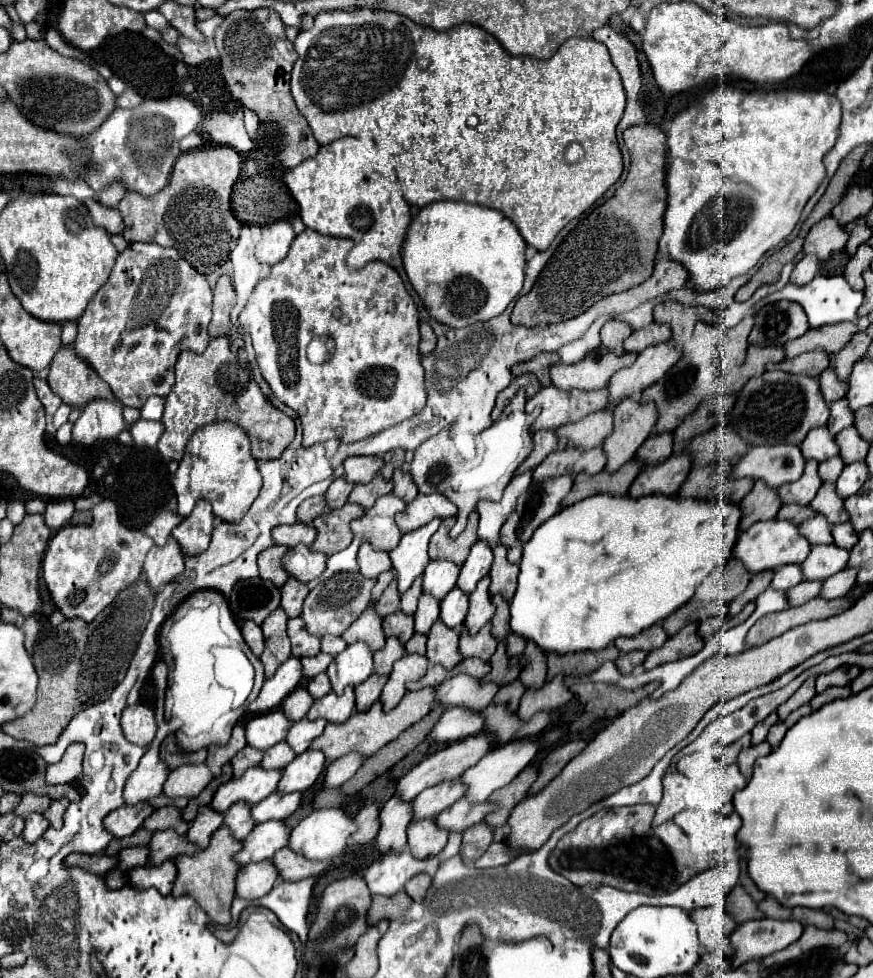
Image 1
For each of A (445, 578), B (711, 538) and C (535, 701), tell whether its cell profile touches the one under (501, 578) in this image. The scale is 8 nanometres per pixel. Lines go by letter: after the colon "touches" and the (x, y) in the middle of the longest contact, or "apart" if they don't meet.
A: apart
B: touches (517, 582)
C: apart

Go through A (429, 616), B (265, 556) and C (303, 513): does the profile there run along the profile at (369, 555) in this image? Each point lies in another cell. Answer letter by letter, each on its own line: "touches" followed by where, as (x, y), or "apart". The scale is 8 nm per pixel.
A: apart
B: apart
C: apart

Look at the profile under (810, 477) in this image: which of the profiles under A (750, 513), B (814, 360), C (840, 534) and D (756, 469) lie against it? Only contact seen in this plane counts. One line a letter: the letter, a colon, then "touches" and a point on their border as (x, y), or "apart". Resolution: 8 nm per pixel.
A: touches (780, 497)
B: apart
C: apart
D: touches (796, 479)

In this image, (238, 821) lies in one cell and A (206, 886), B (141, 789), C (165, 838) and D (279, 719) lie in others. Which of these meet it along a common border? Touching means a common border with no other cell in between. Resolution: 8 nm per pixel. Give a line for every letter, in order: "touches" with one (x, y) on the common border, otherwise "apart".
A: touches (232, 833)
B: apart
C: apart
D: apart

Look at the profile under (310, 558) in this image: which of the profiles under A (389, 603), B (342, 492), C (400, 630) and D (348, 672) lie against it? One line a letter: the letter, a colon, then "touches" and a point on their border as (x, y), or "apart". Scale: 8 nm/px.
A: apart
B: apart
C: apart
D: apart

